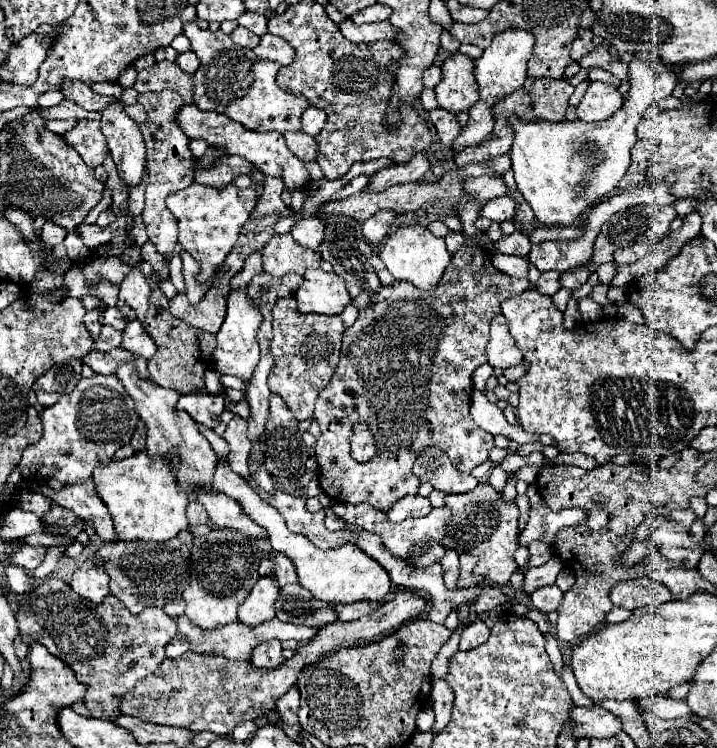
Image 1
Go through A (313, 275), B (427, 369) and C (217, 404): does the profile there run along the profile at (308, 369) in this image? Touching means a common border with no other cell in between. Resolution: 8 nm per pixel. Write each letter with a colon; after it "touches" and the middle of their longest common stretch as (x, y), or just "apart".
A: touches (311, 312)
B: touches (331, 375)
C: apart

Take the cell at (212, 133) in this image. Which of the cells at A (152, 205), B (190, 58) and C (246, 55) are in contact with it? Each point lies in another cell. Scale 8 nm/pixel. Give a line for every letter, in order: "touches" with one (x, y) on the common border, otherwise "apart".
A: touches (178, 124)
B: apart
C: touches (236, 121)

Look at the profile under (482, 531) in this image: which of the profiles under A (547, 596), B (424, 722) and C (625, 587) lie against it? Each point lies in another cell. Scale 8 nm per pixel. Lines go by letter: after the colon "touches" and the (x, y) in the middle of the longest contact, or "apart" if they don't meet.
A: apart
B: apart
C: apart

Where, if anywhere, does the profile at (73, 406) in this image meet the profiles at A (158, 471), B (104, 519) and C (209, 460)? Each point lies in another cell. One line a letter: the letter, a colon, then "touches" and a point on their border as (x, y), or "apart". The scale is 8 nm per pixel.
A: touches (99, 465)
B: touches (78, 482)
C: touches (128, 395)

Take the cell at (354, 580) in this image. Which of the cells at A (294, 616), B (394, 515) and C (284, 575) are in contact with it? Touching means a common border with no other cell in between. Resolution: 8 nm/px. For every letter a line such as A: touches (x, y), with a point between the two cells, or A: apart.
A: touches (313, 595)
B: apart
C: touches (291, 562)

